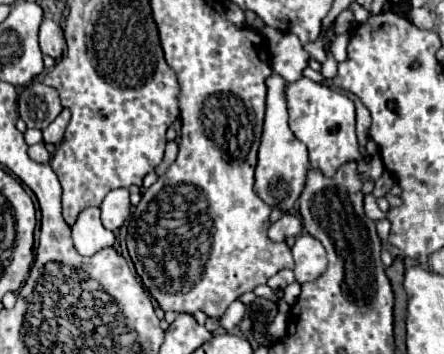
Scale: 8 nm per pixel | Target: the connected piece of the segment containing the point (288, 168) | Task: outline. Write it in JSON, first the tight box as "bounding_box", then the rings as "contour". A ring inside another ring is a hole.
{"bounding_box":[255,72,309,212],"contour":[[[273,72],[265,80],[265,84],[267,84],[267,112],[265,112],[261,146],[259,146],[259,162],[255,170],[255,192],[271,208],[293,212],[295,200],[299,198],[305,186],[305,176],[309,170],[307,146],[295,138],[295,134],[289,130],[289,124],[287,124],[287,100],[283,92],[283,88],[287,88],[287,82],[279,74]]]}

